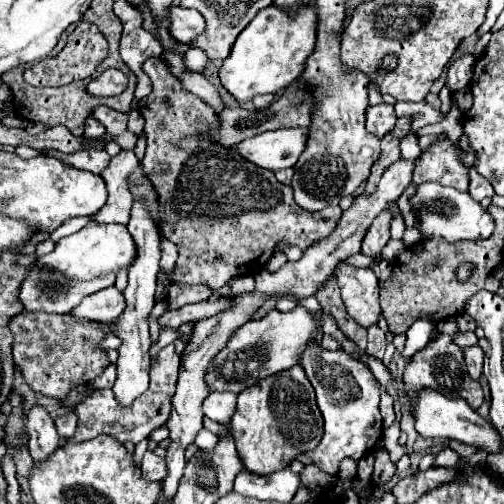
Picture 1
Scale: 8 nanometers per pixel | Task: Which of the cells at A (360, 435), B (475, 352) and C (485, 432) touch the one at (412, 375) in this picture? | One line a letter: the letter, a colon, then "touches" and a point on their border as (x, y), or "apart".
A: apart
B: touches (465, 367)
C: touches (445, 396)

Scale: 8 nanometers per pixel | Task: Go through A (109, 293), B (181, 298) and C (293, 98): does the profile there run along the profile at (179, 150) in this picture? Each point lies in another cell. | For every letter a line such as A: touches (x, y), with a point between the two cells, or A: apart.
A: apart
B: touches (193, 284)
C: touches (213, 140)

